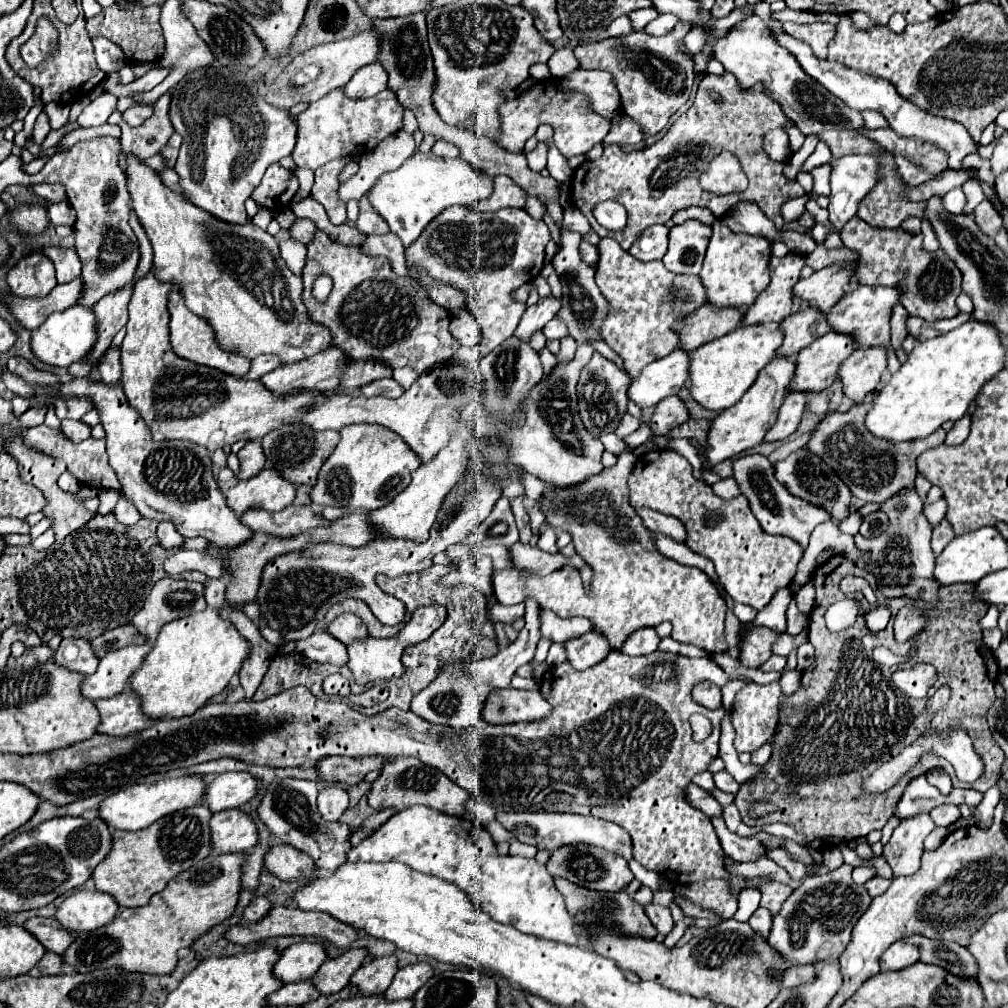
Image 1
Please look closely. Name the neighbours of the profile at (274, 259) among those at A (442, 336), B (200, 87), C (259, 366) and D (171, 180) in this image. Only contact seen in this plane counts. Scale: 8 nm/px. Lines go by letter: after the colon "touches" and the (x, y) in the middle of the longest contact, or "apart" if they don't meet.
A: touches (309, 316)
B: touches (210, 213)
C: touches (268, 354)
D: touches (165, 184)

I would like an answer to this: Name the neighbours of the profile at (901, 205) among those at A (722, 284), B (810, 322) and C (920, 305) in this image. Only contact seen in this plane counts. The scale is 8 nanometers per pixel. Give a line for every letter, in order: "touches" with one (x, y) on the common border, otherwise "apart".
A: apart
B: apart
C: touches (874, 227)

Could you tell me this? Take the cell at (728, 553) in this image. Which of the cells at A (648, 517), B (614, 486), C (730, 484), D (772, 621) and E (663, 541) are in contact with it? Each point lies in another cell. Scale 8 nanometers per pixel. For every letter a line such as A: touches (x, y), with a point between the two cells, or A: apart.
A: touches (667, 515)
B: touches (627, 485)
C: touches (721, 496)
D: touches (772, 597)
E: touches (706, 558)

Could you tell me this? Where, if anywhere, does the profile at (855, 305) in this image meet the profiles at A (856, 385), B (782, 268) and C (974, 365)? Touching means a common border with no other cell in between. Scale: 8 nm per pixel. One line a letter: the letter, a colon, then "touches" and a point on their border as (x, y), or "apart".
A: touches (884, 351)
B: apart
C: touches (895, 370)

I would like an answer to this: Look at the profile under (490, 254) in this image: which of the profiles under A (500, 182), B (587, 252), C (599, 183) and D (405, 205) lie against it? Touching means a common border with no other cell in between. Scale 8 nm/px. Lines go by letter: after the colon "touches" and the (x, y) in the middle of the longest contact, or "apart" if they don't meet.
A: touches (495, 210)
B: apart
C: apart
D: touches (433, 218)

